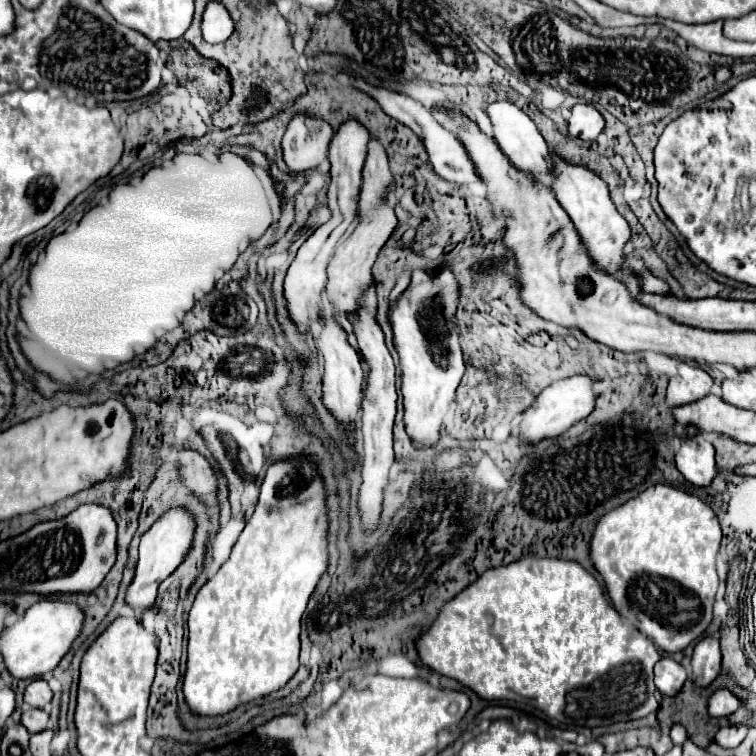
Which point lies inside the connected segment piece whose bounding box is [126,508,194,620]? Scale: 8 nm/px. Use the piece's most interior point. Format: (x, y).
(162, 548)

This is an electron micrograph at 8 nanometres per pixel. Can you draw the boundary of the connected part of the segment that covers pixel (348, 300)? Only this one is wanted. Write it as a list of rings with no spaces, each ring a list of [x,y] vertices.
[[[370,138],[370,144],[368,144],[368,156],[366,156],[362,176],[364,178],[362,178],[360,204],[358,204],[360,216],[356,220],[354,230],[348,234],[348,238],[340,240],[336,244],[334,256],[328,266],[328,284],[326,284],[326,296],[328,296],[332,316],[346,330],[352,346],[356,346],[356,336],[354,336],[354,328],[352,328],[352,322],[348,320],[348,316],[356,314],[356,310],[358,310],[356,306],[360,306],[358,302],[362,300],[362,294],[372,286],[372,264],[378,256],[378,250],[384,246],[384,242],[388,240],[388,236],[392,234],[392,230],[398,224],[394,206],[390,200],[394,178],[388,170],[388,158],[384,154],[382,146],[374,138]]]

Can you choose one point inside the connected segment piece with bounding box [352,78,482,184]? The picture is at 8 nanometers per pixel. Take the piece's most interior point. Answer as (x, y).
(448, 157)

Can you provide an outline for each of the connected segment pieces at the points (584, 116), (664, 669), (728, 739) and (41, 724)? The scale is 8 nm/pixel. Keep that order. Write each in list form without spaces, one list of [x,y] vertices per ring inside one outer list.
[[[576,104],[568,118],[568,132],[574,138],[582,138],[584,142],[594,142],[598,134],[604,130],[602,114],[590,104]]]
[[[662,658],[654,666],[654,684],[664,696],[676,696],[682,690],[686,678],[688,672],[684,670],[684,666],[672,658]]]
[[[726,726],[726,728],[720,728],[714,736],[714,742],[720,744],[722,748],[736,748],[740,746],[740,742],[744,740],[748,728],[746,726]]]
[[[26,708],[26,710],[22,710],[22,724],[30,734],[40,732],[48,726],[48,712],[44,712],[40,708]]]

